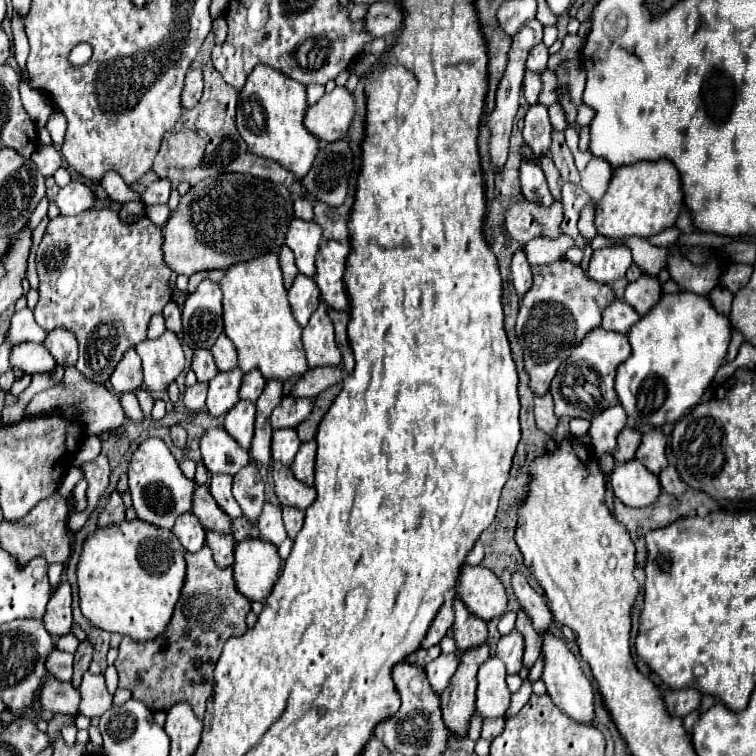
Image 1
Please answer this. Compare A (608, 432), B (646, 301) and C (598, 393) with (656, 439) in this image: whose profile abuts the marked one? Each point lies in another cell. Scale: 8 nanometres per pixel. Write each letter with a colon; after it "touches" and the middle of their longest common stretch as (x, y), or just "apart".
A: apart
B: apart
C: apart

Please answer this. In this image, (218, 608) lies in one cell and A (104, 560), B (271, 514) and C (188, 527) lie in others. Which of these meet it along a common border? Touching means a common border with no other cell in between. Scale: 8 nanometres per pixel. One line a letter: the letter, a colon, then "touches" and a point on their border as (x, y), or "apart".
A: touches (173, 608)
B: apart
C: touches (195, 551)

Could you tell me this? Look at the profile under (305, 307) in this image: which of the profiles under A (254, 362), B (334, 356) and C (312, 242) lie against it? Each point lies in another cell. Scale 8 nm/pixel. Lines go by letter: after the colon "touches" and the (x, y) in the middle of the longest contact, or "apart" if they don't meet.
A: touches (291, 311)
B: touches (312, 314)
C: touches (305, 275)

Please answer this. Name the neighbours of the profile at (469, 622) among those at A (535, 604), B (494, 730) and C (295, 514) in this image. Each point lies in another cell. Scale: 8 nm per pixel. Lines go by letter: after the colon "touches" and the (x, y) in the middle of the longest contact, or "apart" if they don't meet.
A: apart
B: apart
C: apart

